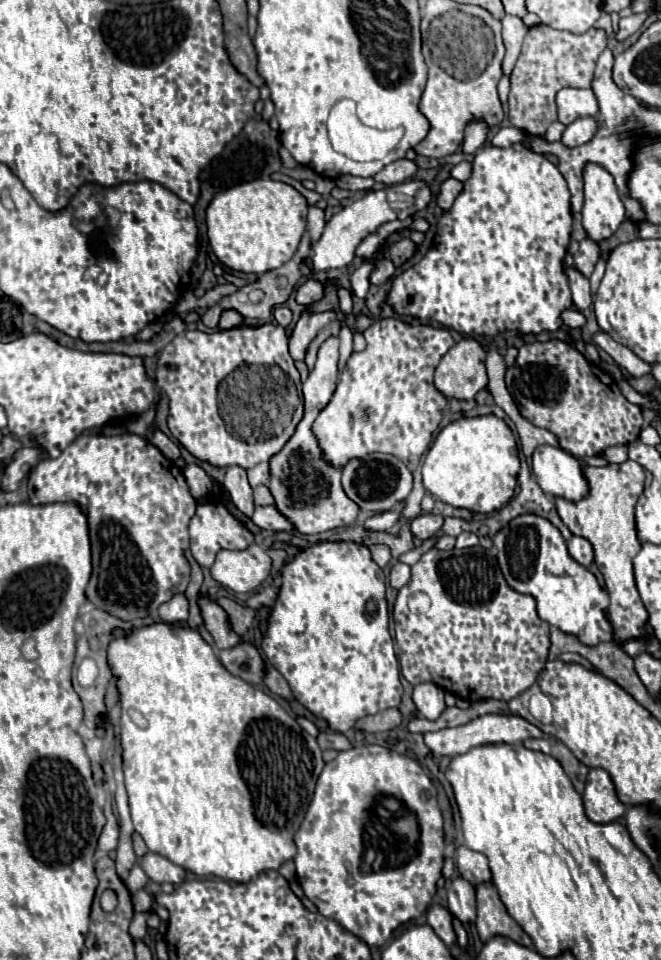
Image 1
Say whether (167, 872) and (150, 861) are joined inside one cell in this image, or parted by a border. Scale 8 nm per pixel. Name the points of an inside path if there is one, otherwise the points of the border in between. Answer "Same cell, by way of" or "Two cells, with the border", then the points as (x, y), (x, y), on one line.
Same cell, by way of (158, 869)

